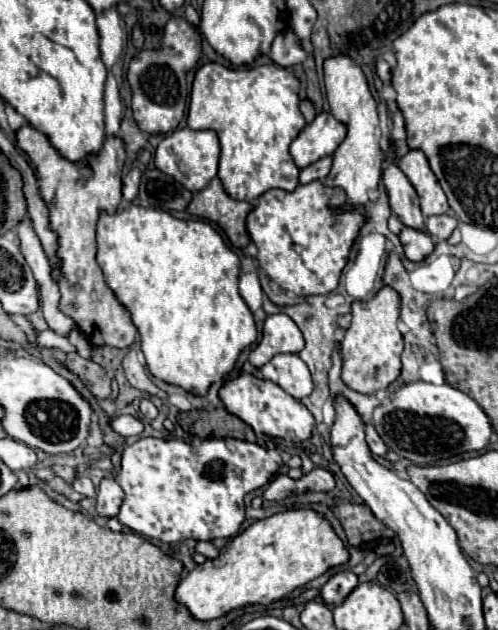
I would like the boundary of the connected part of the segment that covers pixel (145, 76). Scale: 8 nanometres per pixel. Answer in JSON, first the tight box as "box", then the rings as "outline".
{"box":[127,17,201,135],"outline":[[[171,17],[157,49],[141,49],[129,63],[127,81],[133,93],[131,109],[137,127],[147,135],[167,135],[177,129],[187,103],[187,73],[201,59],[201,35],[183,17]]]}

